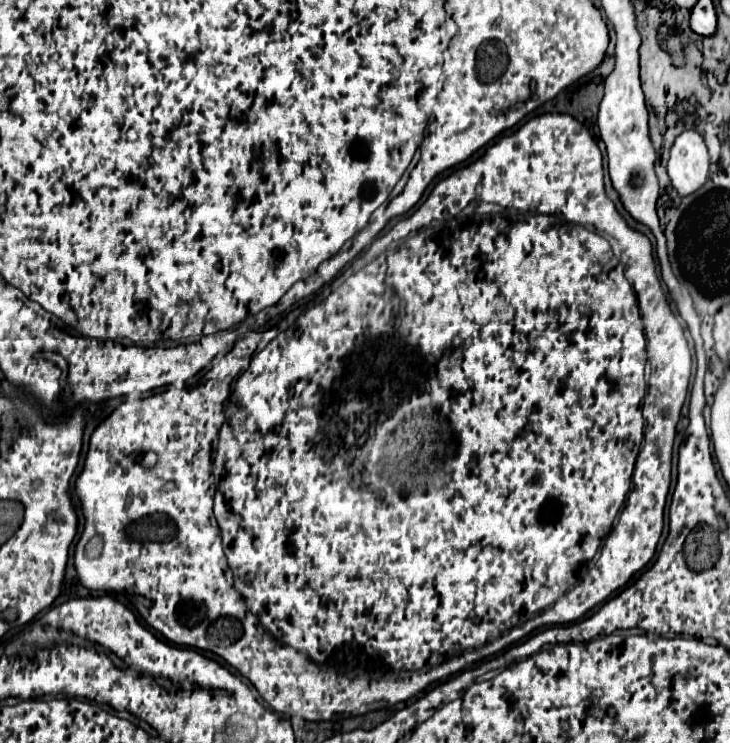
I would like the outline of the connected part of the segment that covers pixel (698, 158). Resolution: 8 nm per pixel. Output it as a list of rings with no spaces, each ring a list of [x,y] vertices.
[[[683,131],[675,139],[667,173],[681,197],[691,195],[705,185],[709,177],[709,151],[697,131]]]

